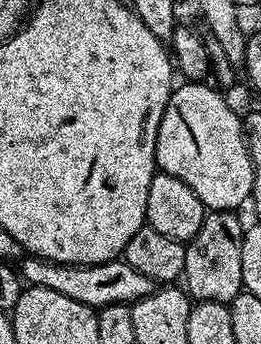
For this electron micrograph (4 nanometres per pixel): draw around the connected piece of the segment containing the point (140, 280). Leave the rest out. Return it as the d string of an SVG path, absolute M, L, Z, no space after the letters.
M25 256L20 259L19 273L28 285L51 288L71 300L79 300L79 304L87 304L94 308L110 306L111 304L132 304L143 300L148 294L152 294L155 289L155 284L151 279L143 276L143 272L135 272L135 268L131 268L131 264L127 264L124 260L100 262L94 266L69 266L66 262L49 262L45 258Z

